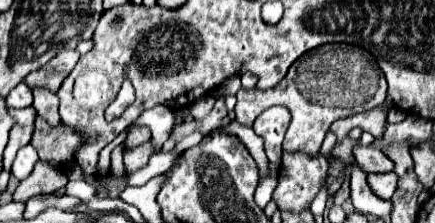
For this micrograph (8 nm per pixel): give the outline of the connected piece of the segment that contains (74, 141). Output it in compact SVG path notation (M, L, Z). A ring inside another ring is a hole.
M36 118L34 124L36 128L30 144L36 148L38 156L42 160L50 160L60 166L66 166L68 162L72 162L72 150L80 146L82 138L78 134L72 134L72 130L68 130L68 126L64 124L56 128L48 126L44 118Z

